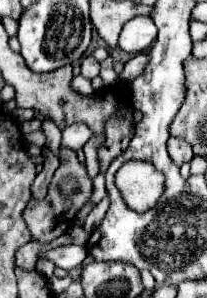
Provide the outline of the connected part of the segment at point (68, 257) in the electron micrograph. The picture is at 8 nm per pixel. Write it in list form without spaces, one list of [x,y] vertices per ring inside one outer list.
[[[71,244],[69,247],[57,247],[45,253],[39,253],[39,259],[49,259],[53,261],[57,267],[61,269],[75,269],[77,265],[83,263],[83,259],[87,257],[87,247],[79,247],[79,245]]]

